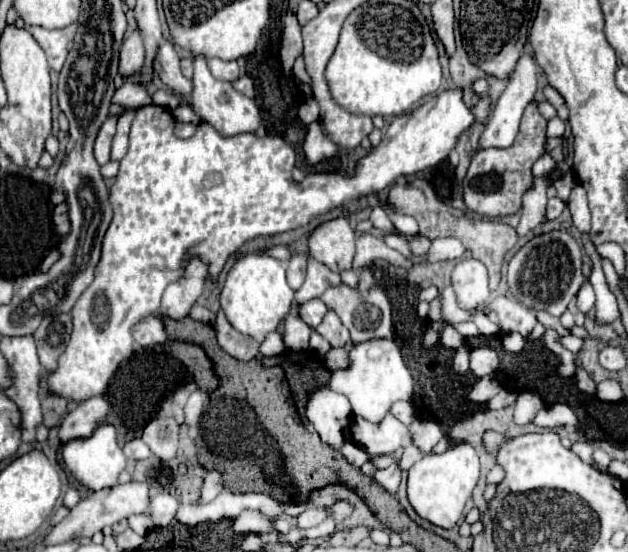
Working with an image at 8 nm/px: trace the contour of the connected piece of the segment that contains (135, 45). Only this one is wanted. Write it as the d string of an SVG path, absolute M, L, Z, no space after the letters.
M137 30L133 34L127 34L121 46L121 60L119 60L119 74L123 78L129 78L137 74L145 60L145 48L141 42L141 34Z

